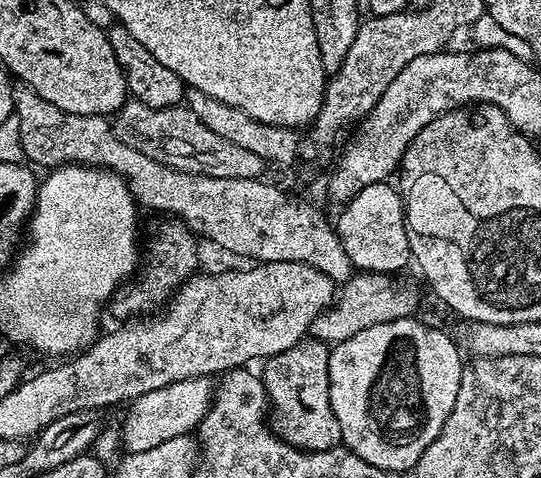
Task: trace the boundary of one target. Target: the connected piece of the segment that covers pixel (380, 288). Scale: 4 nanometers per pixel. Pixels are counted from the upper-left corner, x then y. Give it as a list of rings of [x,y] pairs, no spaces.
[[[359,272],[353,274],[337,292],[332,306],[328,307],[312,323],[309,336],[335,345],[348,340],[371,325],[400,320],[413,316],[418,305],[417,293],[406,283],[400,283],[391,274]]]

